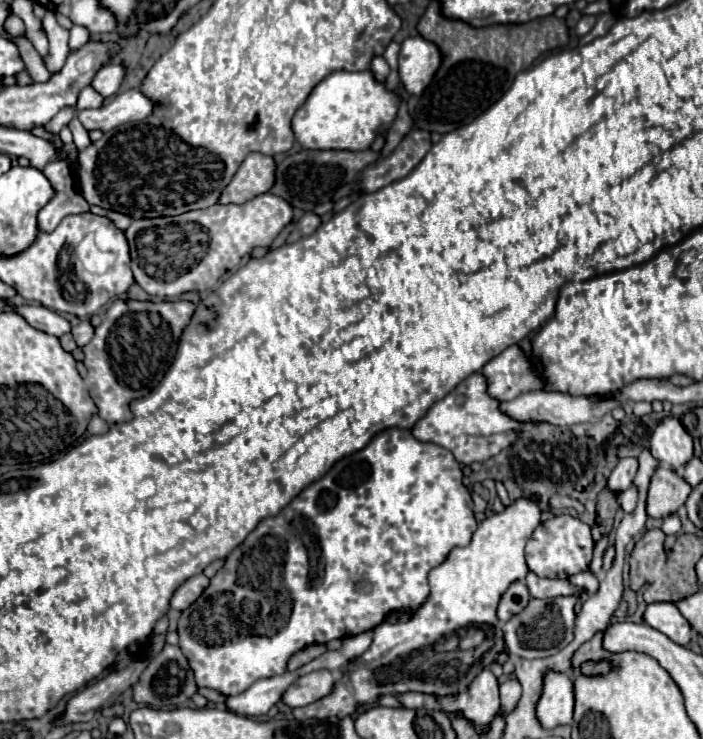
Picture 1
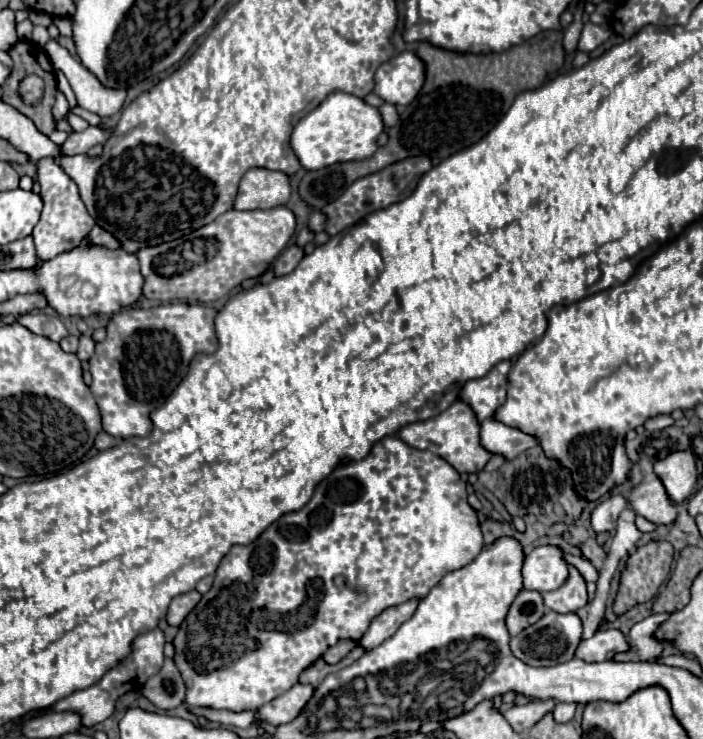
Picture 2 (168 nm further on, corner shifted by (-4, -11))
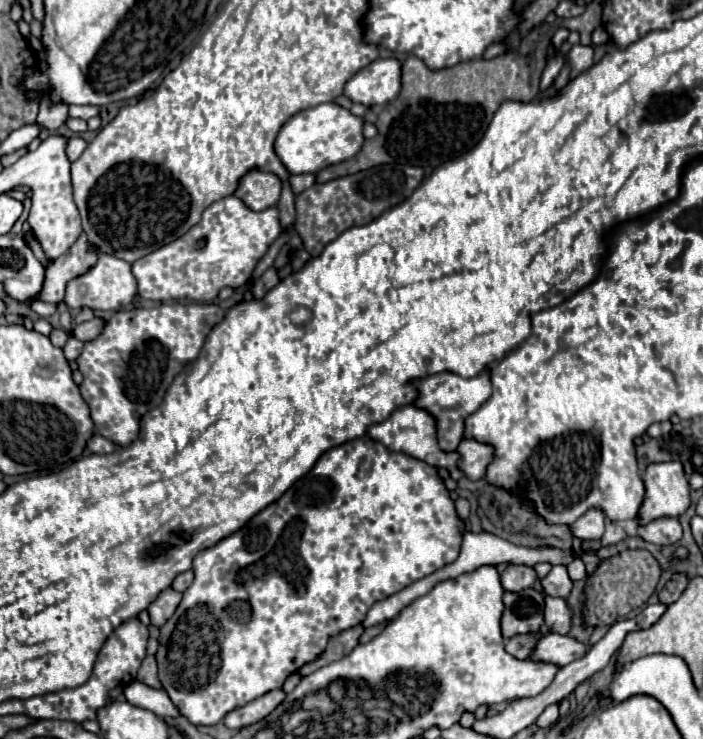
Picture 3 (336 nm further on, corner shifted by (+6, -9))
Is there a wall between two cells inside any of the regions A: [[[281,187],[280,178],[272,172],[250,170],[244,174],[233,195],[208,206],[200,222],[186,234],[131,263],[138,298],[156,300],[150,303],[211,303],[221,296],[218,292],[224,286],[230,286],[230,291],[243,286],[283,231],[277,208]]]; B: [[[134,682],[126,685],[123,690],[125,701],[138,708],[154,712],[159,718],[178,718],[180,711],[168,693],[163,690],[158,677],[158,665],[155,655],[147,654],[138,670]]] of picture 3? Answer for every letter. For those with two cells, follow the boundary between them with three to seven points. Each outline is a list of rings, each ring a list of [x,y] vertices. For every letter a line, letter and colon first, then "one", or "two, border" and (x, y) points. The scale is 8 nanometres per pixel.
A: two, border (233, 195), (239, 197), (255, 210), (265, 209), (270, 206), (276, 207)
B: two, border (136, 679), (156, 689), (162, 689)

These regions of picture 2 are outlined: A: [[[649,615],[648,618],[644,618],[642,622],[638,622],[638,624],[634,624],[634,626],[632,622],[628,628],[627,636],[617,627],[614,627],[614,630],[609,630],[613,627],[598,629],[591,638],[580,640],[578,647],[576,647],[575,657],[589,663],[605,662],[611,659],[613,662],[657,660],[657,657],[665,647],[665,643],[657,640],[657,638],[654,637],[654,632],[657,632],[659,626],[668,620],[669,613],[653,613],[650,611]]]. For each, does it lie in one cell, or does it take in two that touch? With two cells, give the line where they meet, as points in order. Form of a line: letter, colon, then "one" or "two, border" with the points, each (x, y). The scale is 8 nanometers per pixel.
A: two, border (627, 636), (627, 648), (616, 652), (610, 658)

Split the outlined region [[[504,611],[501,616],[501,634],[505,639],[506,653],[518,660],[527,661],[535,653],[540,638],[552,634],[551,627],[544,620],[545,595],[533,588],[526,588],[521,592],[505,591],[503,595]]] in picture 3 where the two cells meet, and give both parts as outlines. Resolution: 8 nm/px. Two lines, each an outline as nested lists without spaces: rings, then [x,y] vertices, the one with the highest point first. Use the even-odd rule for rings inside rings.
[[[534,587],[521,592],[505,591],[503,603],[501,634],[505,640],[517,634],[537,632],[545,624],[545,595]]]
[[[545,623],[537,632],[512,636],[512,638],[505,640],[506,653],[518,658],[518,660],[527,661],[527,659],[531,659],[532,653],[535,653],[540,638],[547,637],[548,634],[552,633],[551,627]]]

